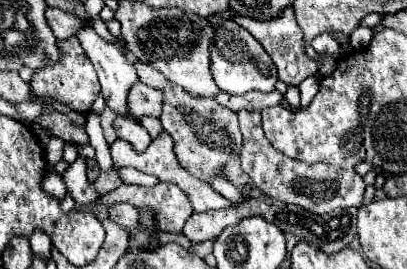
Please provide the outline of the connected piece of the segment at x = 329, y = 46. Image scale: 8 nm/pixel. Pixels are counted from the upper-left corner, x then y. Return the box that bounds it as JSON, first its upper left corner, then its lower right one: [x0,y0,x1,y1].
[311,33,341,59]

